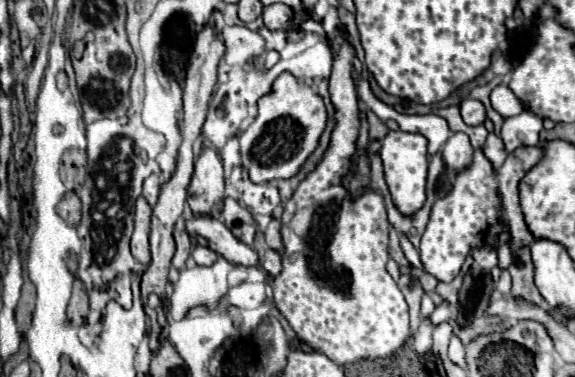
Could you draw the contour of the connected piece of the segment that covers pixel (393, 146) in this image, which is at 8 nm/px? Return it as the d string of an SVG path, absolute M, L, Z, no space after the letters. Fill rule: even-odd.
M402 130L388 132L388 136L382 142L382 162L386 170L386 182L390 186L392 198L402 214L414 214L424 204L424 186L426 186L426 174L428 174L428 152L426 152L426 138L420 134L406 134Z

